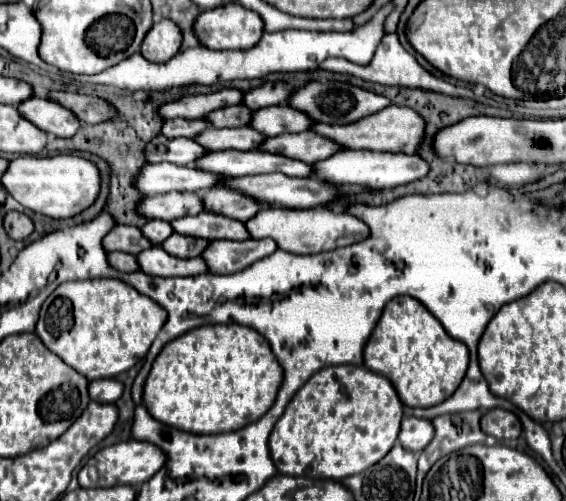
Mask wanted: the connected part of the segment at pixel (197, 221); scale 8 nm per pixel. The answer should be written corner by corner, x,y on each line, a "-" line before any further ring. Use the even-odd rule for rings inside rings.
200,212
196,216
184,216
180,220
172,220
170,226
176,234
204,238
204,240
218,240
218,238
246,240
248,238
248,230
244,228
242,222
214,214
214,212

